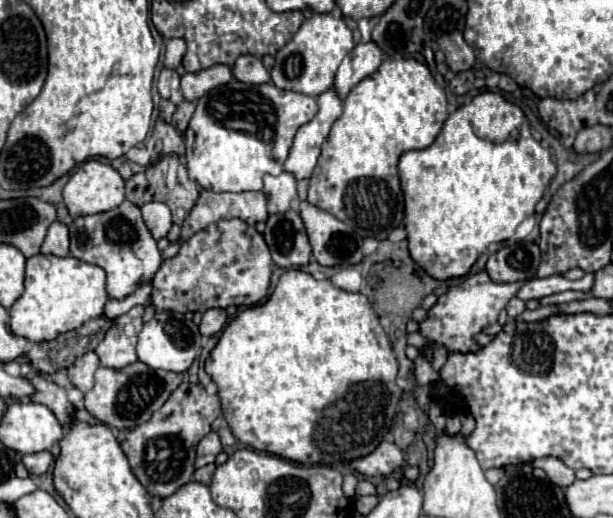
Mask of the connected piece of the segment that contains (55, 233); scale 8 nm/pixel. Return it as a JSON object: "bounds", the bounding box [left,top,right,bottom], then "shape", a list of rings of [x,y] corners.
{"bounds":[41,222,69,256],"shape":[[[53,222],[49,226],[49,232],[45,236],[41,252],[53,254],[53,256],[69,256],[69,232],[67,232],[65,224]]]}

